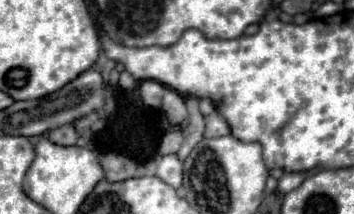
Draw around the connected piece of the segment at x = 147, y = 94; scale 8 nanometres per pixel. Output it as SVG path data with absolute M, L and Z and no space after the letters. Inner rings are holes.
M154 80L138 82L138 92L140 92L142 102L144 102L146 106L152 106L154 110L160 110L164 90L166 90L166 88L164 88L160 82L154 82Z

